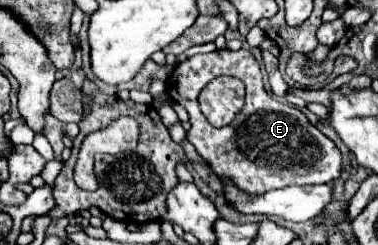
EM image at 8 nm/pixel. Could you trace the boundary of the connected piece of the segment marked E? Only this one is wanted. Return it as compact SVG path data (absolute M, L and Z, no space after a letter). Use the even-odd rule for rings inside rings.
M225 48L225 50L215 50L211 54L197 54L197 56L187 58L185 62L179 62L175 66L175 70L171 72L171 76L167 78L167 94L189 112L191 128L187 130L187 140L195 146L197 154L205 162L209 162L211 170L217 176L221 176L223 180L233 180L245 192L251 192L251 194L259 196L263 192L283 188L283 186L293 186L293 184L331 184L341 172L341 152L337 150L337 146L325 134L321 134L305 118L305 114L301 110L293 108L293 106L287 106L281 100L275 100L273 96L269 96L265 92L261 68L259 68L255 56L249 50L231 52L231 50ZM217 76L241 78L241 82L245 84L245 92L247 92L247 100L245 100L241 112L225 128L211 126L207 122L207 118L203 116L203 112L199 110L199 102L197 102L199 92Z

